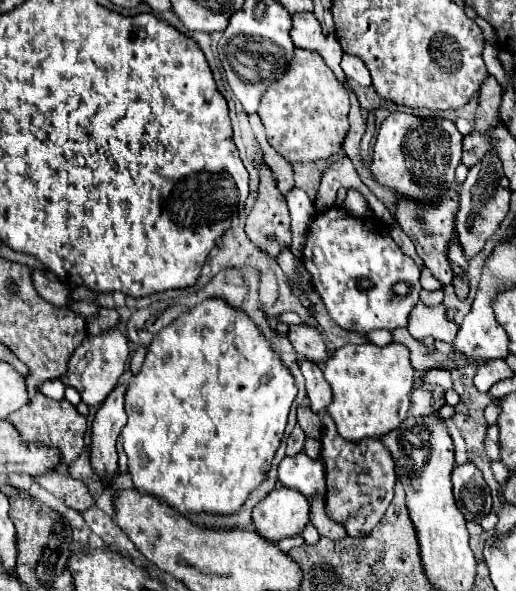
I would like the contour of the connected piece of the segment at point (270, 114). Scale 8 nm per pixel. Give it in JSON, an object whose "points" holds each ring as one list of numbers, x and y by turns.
{"points":[[295,48,292,63,290,63,286,75,280,81,272,83,264,91,258,115,264,123,268,143,280,155,284,155,284,159,288,159,290,163,300,163,300,161,328,159,328,157,338,153,338,149,346,137,346,131,348,131,348,109,350,109,348,93,342,87,342,83,334,77,332,69,324,63,322,55,313,50]]}

